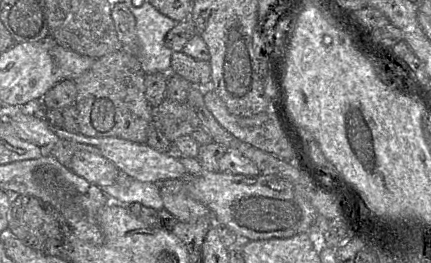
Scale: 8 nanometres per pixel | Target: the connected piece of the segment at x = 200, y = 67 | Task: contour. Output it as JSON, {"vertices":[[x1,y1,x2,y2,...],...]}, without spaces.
{"vertices":[[173,52,170,72,187,80,192,86,208,87,211,81,211,67,208,61,194,59,184,52]]}

